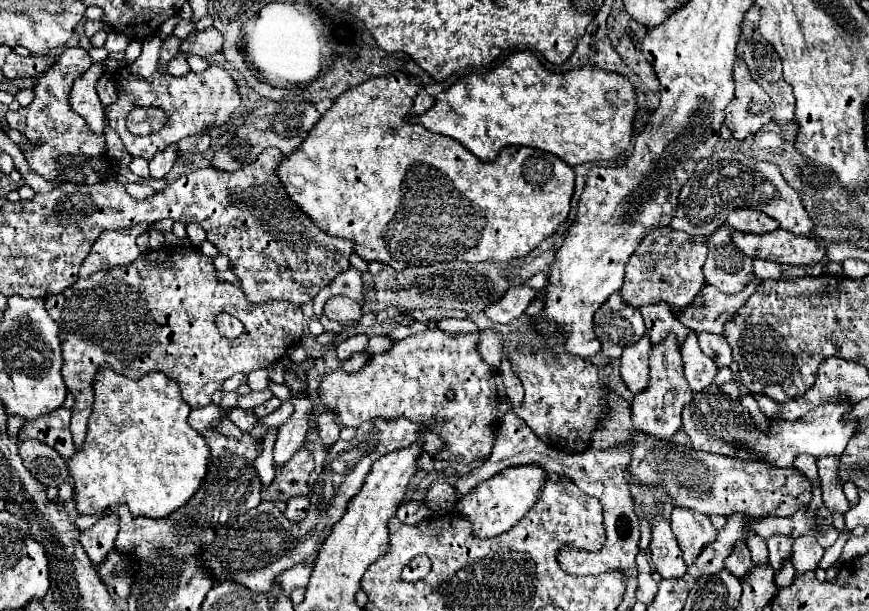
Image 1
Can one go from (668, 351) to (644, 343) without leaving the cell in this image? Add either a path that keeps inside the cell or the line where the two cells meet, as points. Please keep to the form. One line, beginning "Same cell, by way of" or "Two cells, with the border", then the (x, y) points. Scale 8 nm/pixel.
Two cells, with the border (634, 394), (639, 394), (639, 392), (644, 391), (644, 389), (646, 389), (646, 387), (648, 386), (650, 353), (652, 352), (653, 345)

